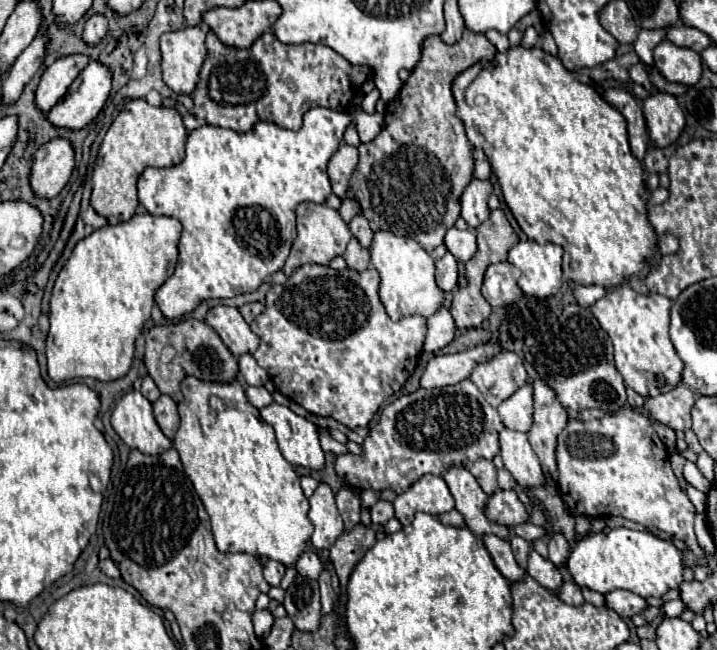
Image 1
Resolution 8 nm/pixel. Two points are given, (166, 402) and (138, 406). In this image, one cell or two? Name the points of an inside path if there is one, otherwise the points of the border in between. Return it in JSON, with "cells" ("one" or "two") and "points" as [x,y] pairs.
{"cells":"two","points":[[152,403],[153,415],[156,419],[156,422],[158,423],[158,426],[162,429],[162,432],[171,441],[173,441]]}

